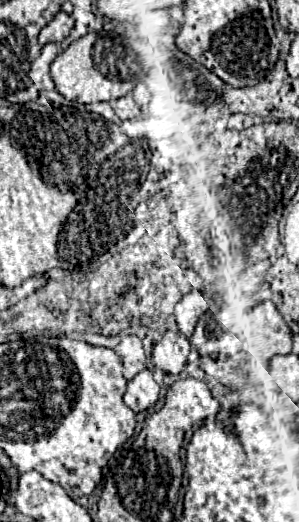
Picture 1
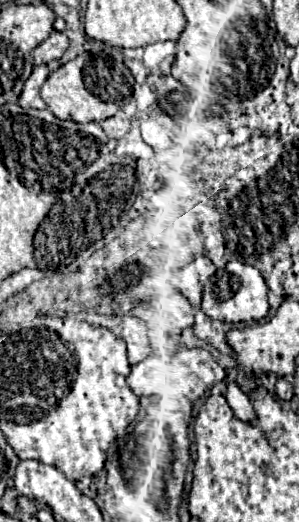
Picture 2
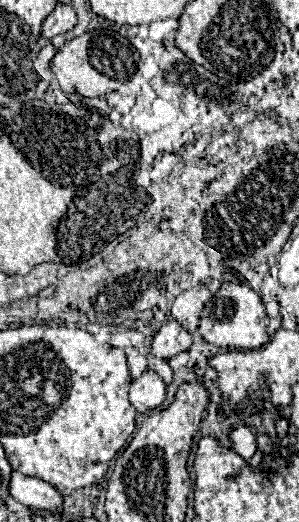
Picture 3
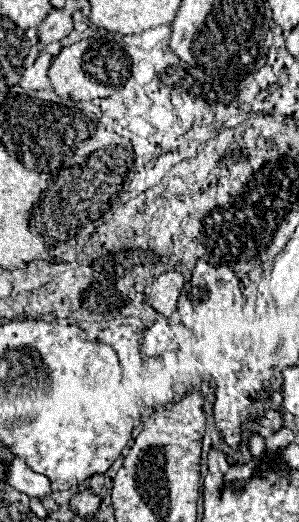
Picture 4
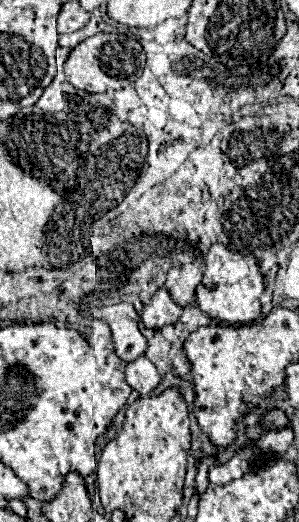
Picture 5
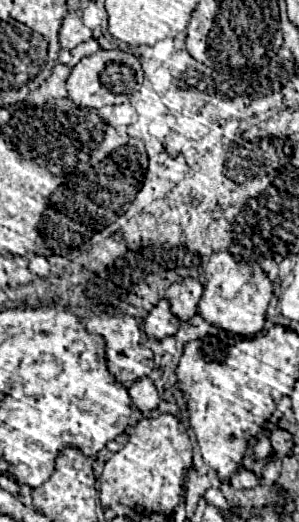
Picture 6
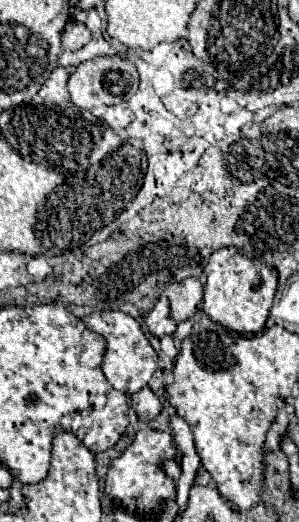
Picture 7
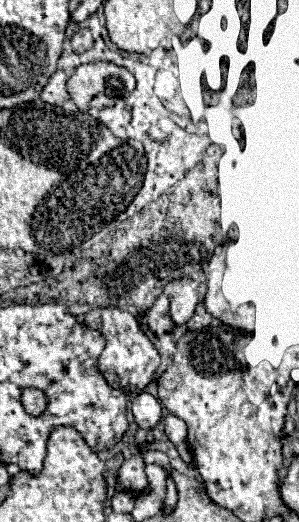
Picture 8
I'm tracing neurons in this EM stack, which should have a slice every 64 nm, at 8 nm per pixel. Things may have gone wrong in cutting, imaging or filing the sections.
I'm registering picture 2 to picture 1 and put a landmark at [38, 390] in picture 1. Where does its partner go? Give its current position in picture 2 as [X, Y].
[40, 372]

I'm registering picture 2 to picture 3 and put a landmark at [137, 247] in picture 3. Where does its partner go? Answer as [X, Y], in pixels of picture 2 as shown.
[114, 254]

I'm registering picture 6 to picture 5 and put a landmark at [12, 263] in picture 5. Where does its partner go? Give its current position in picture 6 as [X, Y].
[12, 249]

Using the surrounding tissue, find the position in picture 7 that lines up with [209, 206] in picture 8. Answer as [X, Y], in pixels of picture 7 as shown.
[209, 206]

